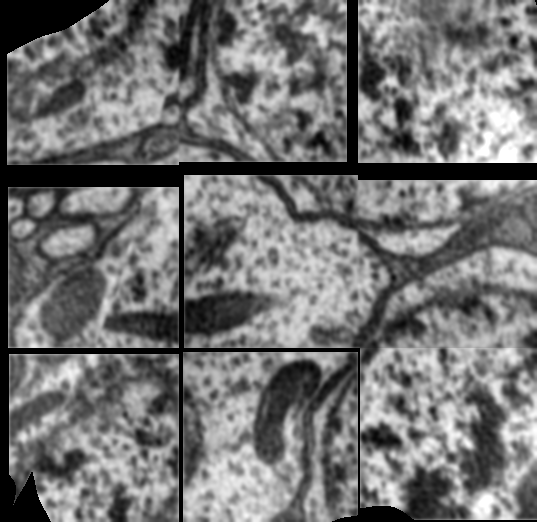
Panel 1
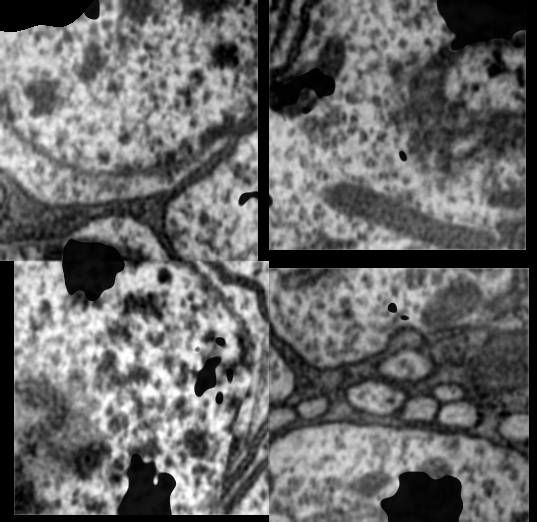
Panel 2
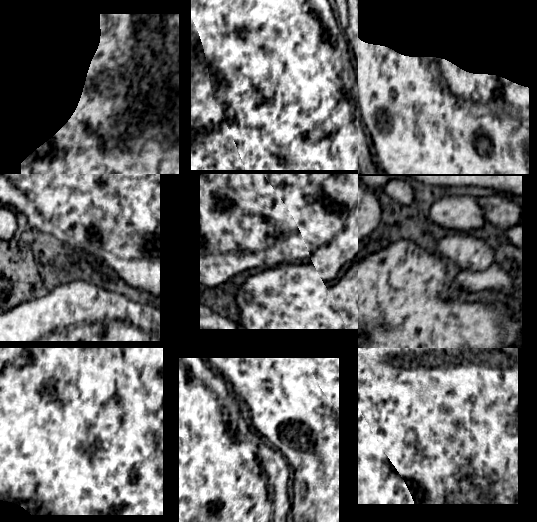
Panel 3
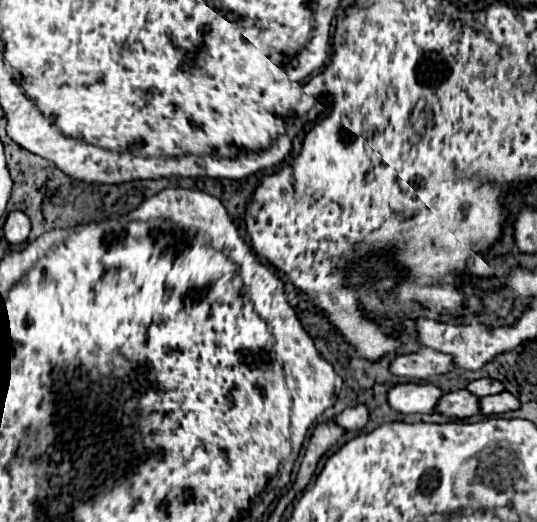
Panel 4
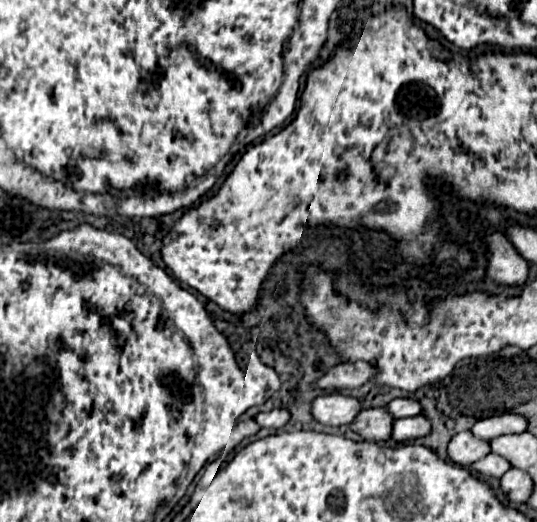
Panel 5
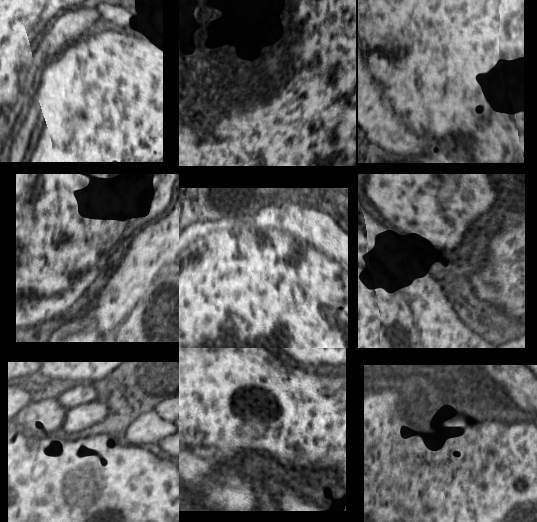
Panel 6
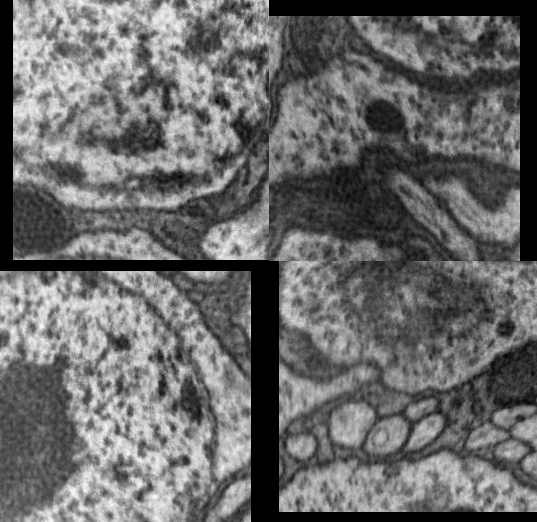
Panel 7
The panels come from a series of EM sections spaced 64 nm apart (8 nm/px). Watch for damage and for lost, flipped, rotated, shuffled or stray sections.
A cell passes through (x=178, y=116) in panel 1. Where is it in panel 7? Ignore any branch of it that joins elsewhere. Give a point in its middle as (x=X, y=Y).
(x=302, y=449)

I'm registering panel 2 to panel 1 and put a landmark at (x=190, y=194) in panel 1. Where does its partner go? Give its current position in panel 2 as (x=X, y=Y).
(x=339, y=333)

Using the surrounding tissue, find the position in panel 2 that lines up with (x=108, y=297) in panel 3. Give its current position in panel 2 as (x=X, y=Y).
(x=77, y=198)

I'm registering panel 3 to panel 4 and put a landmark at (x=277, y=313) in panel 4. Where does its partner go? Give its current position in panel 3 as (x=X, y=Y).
(x=339, y=251)

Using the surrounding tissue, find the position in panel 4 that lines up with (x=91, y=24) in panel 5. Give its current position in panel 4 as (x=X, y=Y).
(x=129, y=13)

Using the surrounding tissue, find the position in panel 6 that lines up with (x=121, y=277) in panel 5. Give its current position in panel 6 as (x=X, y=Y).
(x=330, y=260)

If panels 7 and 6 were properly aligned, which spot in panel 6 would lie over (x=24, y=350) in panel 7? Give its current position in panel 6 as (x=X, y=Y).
(x=235, y=312)

